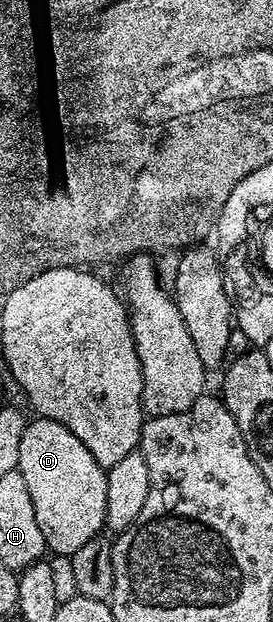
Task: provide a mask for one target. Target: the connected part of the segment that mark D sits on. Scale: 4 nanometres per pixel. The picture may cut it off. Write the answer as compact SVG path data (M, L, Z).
M35 416L27 420L26 430L20 439L20 459L17 471L24 475L24 483L28 487L28 495L32 498L32 511L36 511L36 523L40 523L40 531L46 540L47 550L54 555L69 555L80 551L88 539L99 536L106 523L108 507L108 483L106 469L96 459L92 459L92 451L68 431L60 423L47 417Z

